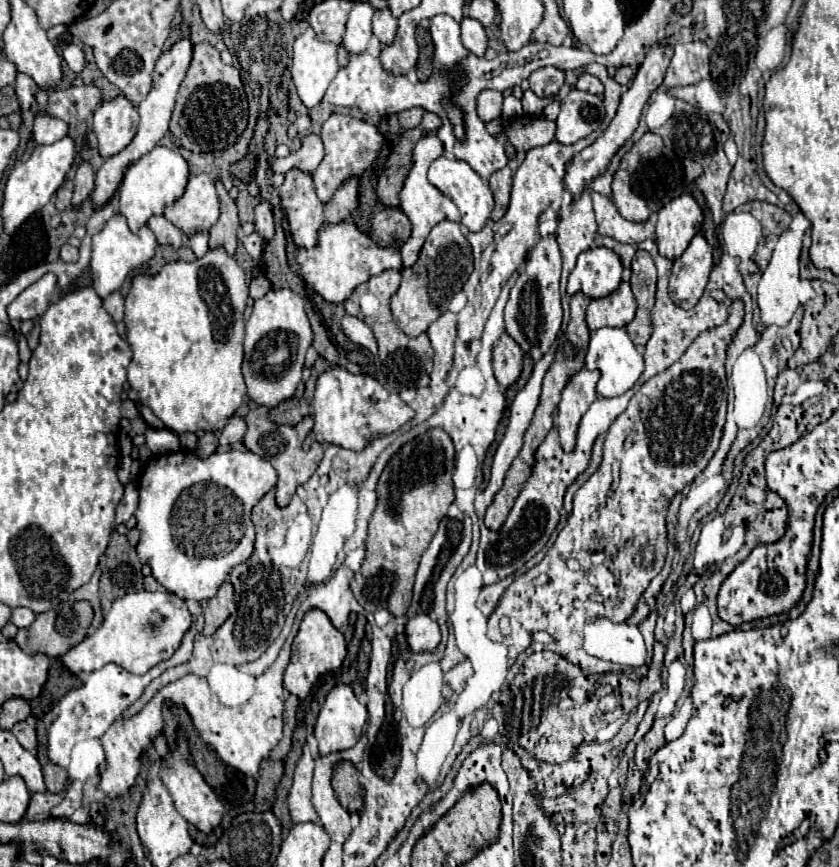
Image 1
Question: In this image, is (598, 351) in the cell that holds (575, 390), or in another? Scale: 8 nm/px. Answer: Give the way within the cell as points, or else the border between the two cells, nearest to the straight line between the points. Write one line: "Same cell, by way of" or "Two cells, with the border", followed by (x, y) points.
Two cells, with the border (585, 368), (591, 370), (598, 370), (600, 372), (600, 380), (598, 381), (596, 387), (596, 391), (599, 396)

